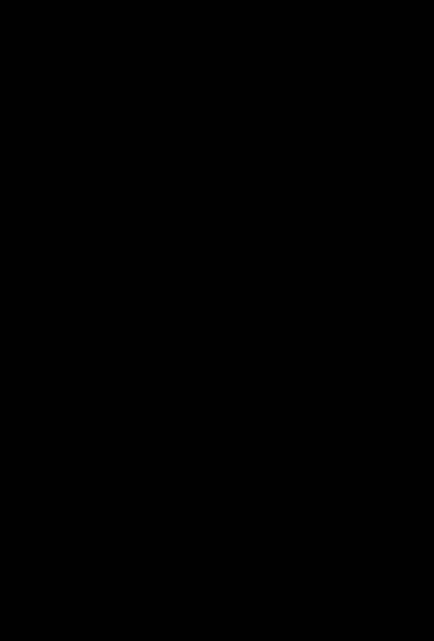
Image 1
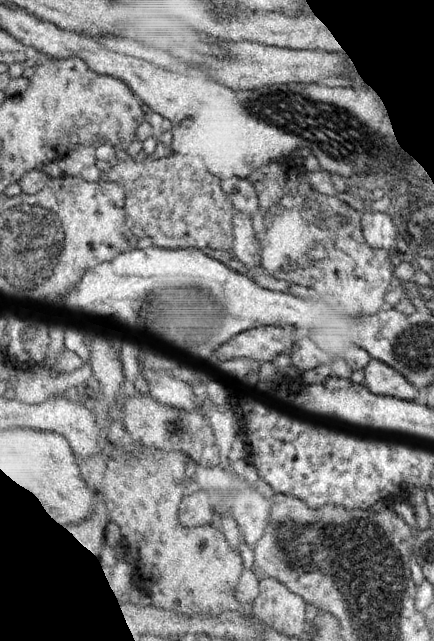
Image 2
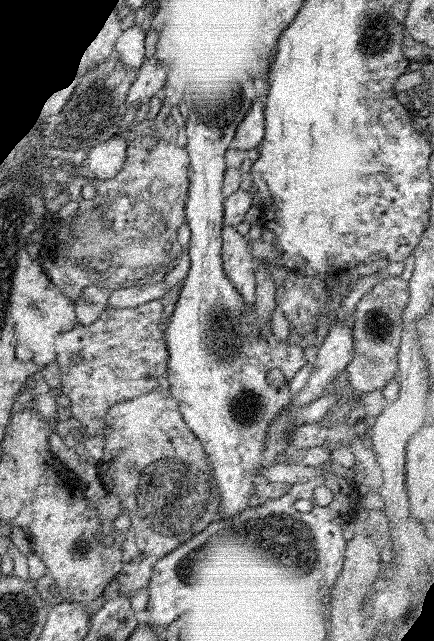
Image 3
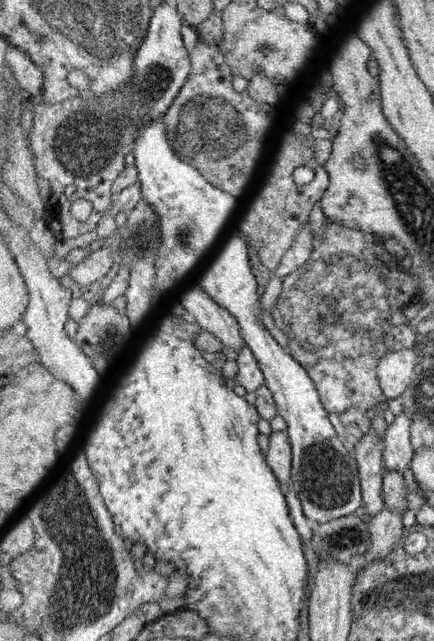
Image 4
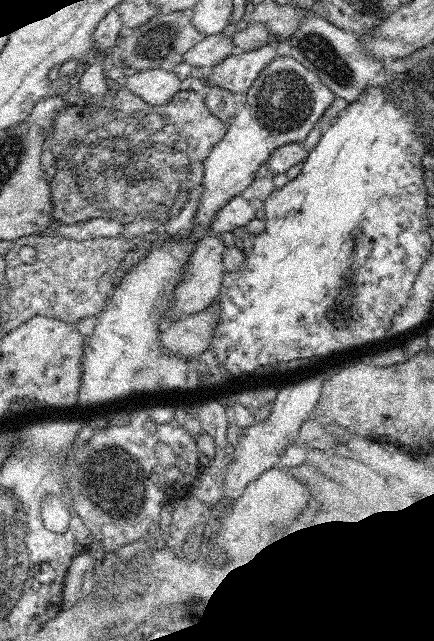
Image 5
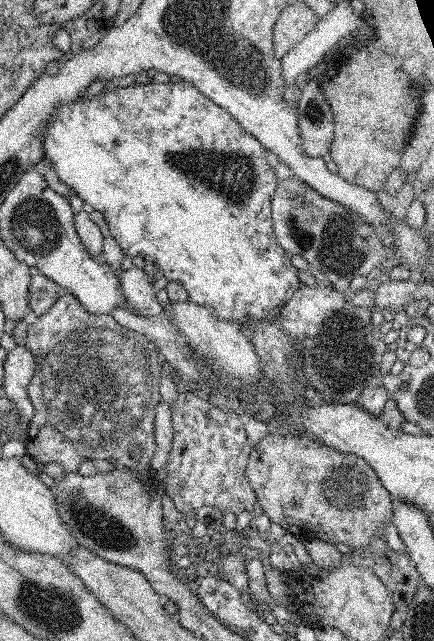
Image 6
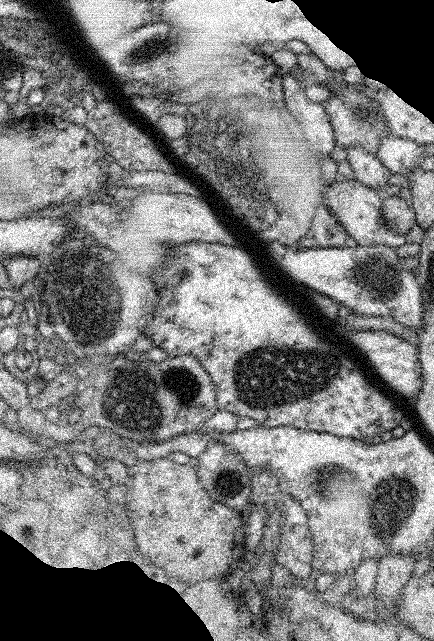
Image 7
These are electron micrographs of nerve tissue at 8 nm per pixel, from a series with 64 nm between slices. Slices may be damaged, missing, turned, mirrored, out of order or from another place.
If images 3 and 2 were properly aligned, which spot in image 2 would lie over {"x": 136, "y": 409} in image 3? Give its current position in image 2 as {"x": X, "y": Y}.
{"x": 116, "y": 214}

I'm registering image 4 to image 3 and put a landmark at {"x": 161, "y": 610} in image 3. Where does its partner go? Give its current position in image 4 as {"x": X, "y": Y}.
{"x": 161, "y": 29}

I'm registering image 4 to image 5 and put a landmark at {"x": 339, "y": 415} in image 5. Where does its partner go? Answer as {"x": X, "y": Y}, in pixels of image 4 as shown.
{"x": 30, "y": 384}

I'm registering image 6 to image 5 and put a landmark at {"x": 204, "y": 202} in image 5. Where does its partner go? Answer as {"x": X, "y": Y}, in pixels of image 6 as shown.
{"x": 132, "y": 314}

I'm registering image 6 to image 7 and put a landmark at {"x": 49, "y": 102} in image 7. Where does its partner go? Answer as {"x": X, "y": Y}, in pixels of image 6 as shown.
{"x": 280, "y": 539}

